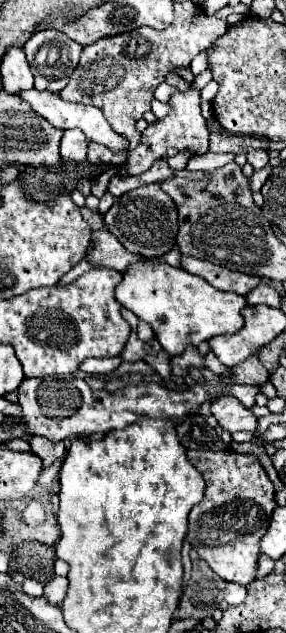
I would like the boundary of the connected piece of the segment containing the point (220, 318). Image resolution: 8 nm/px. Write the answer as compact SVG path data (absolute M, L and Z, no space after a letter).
M132 262L132 266L122 272L122 282L116 286L114 296L124 308L132 310L140 320L152 326L158 342L170 356L182 354L188 344L198 346L216 334L238 332L244 324L240 314L240 310L246 306L244 296L216 290L204 278L192 276L182 268L166 266L164 262Z

